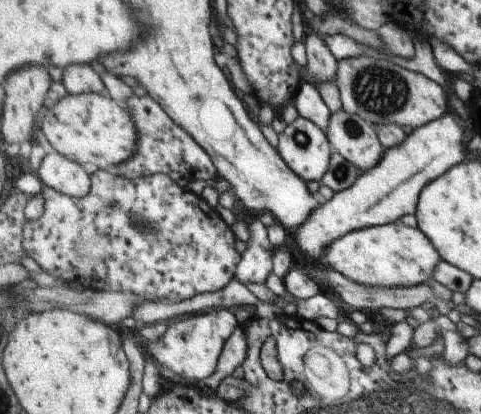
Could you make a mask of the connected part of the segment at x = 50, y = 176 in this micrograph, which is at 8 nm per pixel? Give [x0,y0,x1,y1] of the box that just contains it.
[37,150,91,198]

